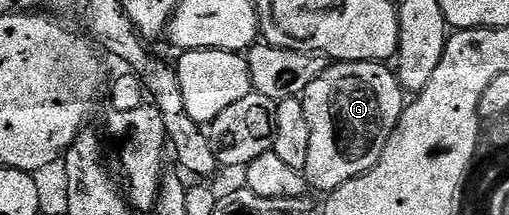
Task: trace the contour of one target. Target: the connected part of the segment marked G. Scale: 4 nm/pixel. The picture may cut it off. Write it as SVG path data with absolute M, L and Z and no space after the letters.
M374 60L333 63L321 76L314 78L310 86L306 86L302 99L306 122L310 122L310 158L306 158L303 173L308 177L309 189L316 191L317 188L321 194L333 192L378 163L406 107L406 93L400 87L395 71L387 63Z

